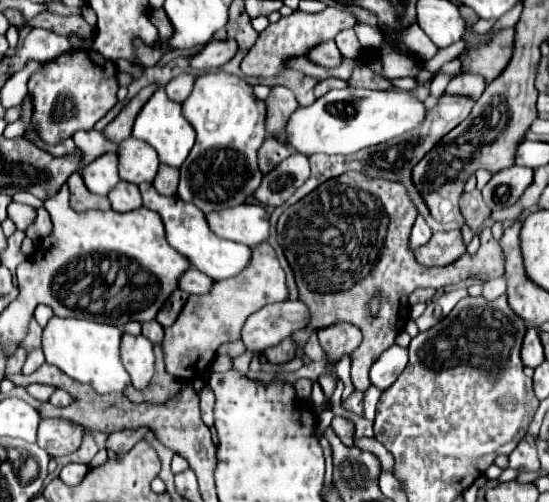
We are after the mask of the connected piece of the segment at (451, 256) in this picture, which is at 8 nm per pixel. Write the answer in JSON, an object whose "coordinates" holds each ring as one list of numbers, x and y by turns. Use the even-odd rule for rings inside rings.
{"coordinates":[[448,230,434,232,424,246,414,250,414,256,422,266,446,266,458,260,464,252,466,246,462,242,460,230]]}

